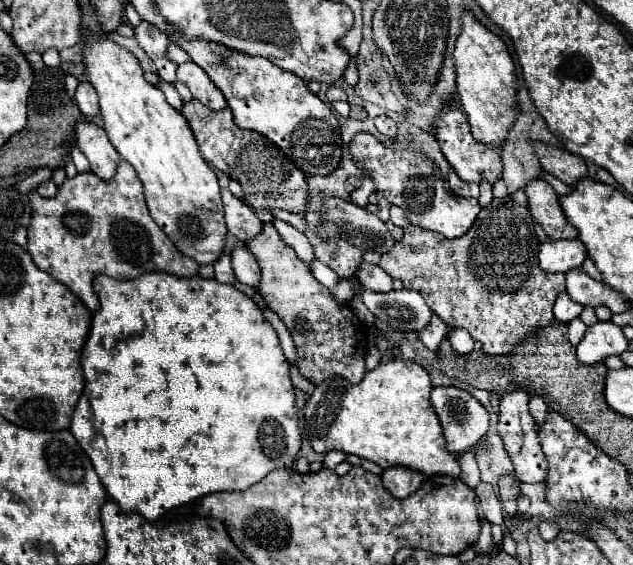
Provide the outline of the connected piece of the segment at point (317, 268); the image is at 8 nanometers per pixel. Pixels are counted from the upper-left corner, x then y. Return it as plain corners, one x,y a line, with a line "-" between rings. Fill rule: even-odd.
313,260
313,262
309,264
309,270
311,270
311,274
313,274
323,286
327,286
327,288
337,286
337,278
339,278
339,276
337,276
329,266
325,266
323,262

